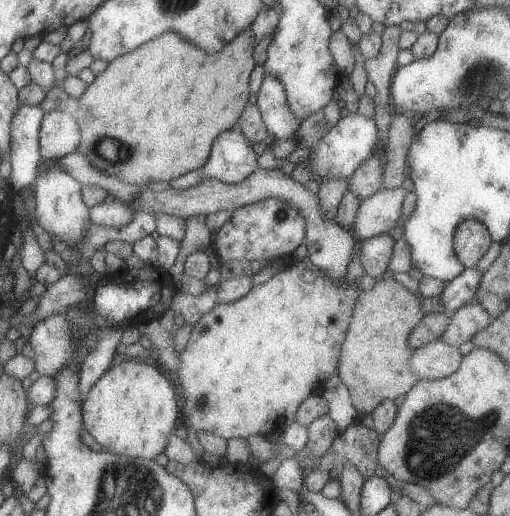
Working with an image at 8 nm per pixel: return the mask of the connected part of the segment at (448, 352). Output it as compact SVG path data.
M437 340L413 350L410 367L421 380L443 379L455 373L461 365L463 355L459 348Z

